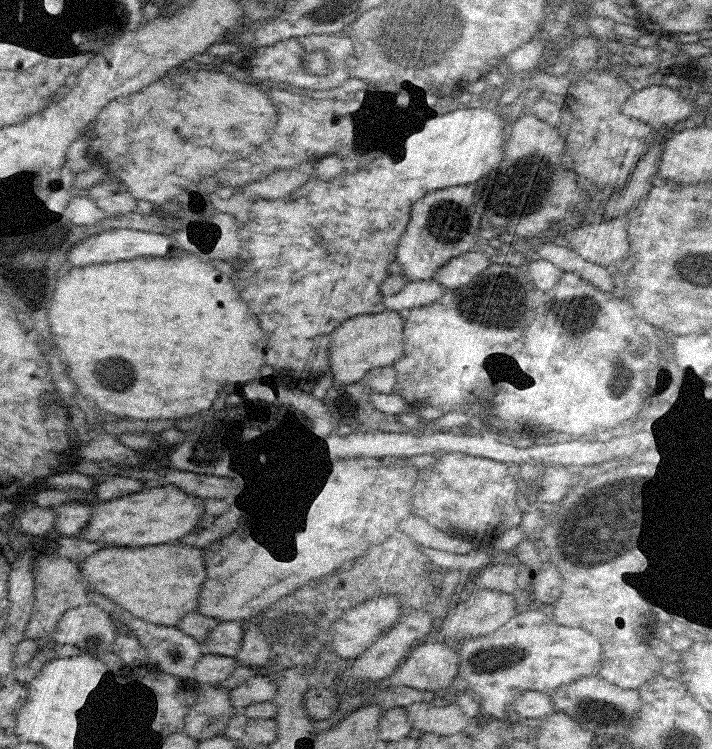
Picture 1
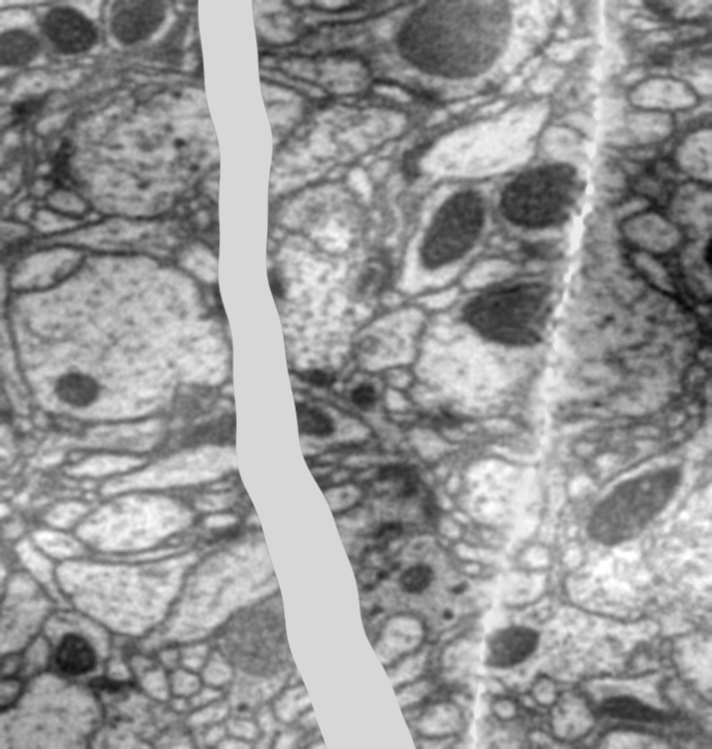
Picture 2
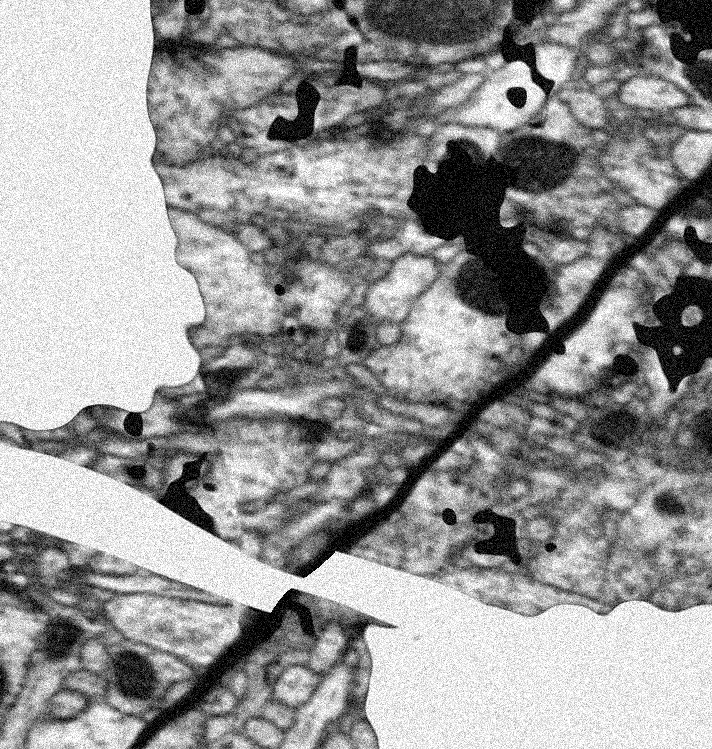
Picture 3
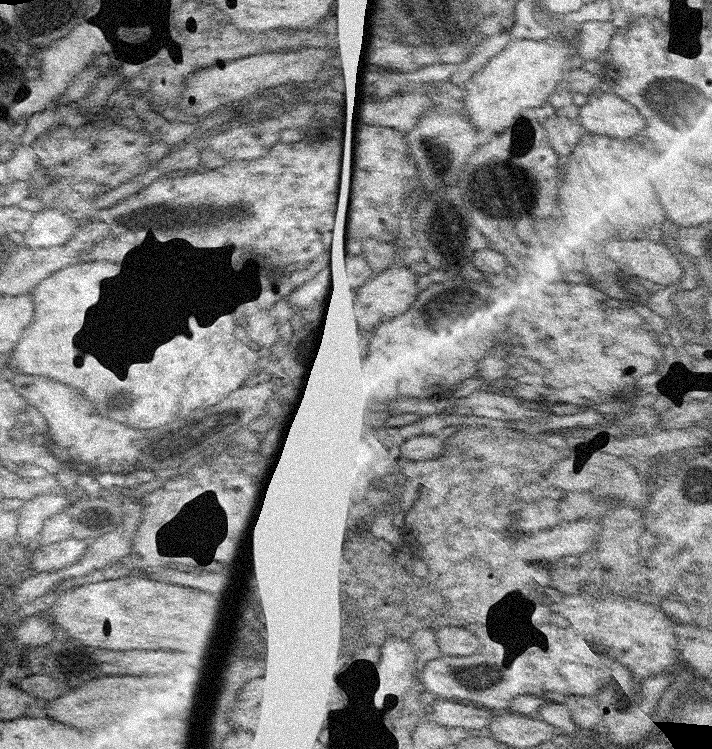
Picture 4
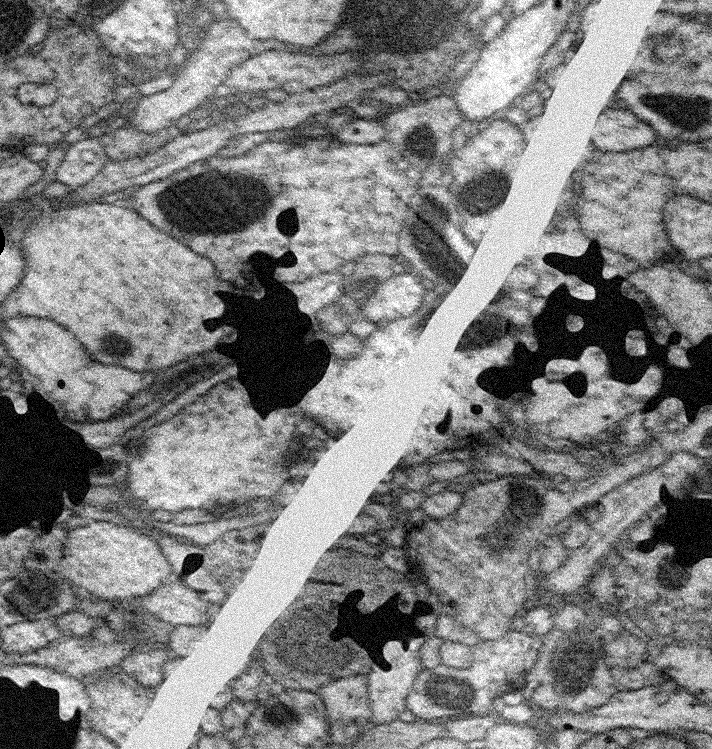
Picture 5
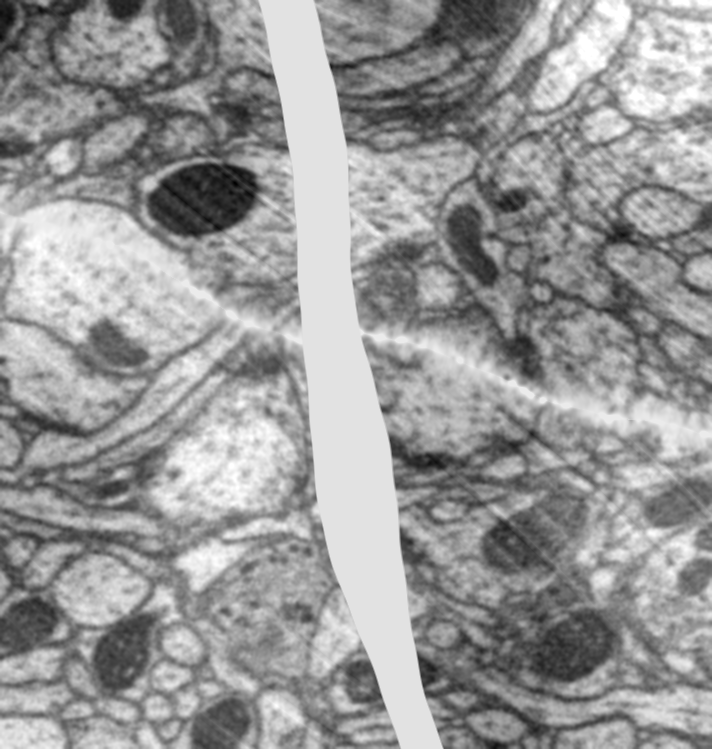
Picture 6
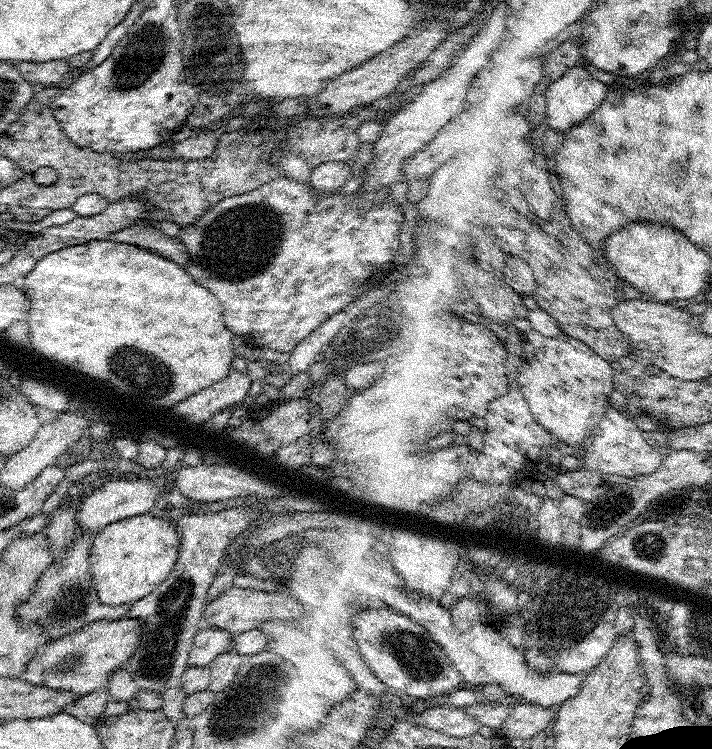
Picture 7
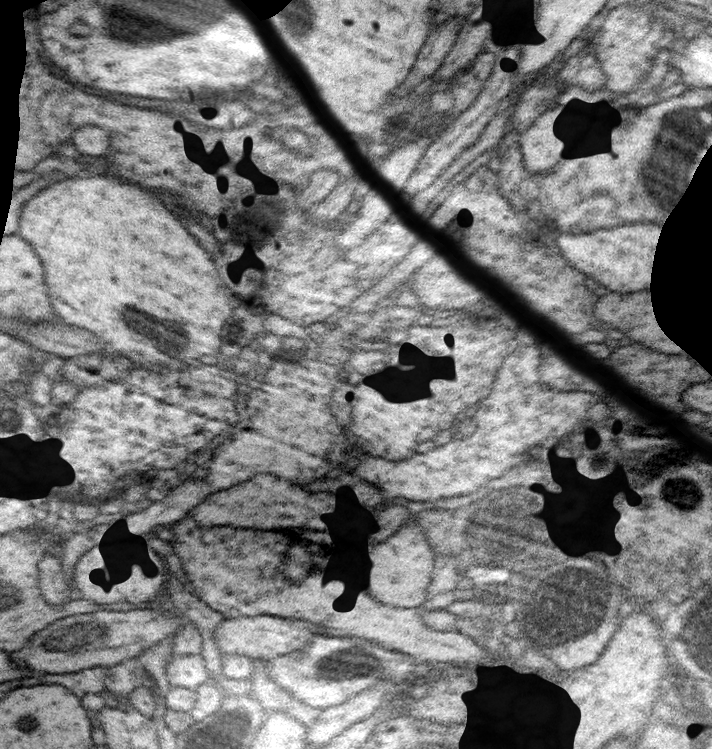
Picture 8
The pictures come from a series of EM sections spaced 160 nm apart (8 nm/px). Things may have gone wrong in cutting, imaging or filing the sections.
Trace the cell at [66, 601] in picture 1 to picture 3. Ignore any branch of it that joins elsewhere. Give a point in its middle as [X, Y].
[72, 624]

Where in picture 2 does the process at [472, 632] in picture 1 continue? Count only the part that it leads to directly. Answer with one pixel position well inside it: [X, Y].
[515, 587]

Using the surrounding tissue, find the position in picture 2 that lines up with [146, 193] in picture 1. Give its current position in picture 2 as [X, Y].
[117, 207]

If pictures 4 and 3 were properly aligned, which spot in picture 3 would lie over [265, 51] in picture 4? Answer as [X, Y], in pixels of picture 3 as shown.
[297, 45]

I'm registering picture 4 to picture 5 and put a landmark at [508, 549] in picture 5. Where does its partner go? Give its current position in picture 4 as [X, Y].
[482, 498]

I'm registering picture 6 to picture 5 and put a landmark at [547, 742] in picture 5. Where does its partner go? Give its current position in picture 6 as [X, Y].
[533, 729]

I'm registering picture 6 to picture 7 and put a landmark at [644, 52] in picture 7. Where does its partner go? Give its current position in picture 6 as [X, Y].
[667, 99]

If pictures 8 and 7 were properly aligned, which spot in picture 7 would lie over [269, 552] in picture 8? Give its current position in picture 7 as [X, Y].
[276, 524]

